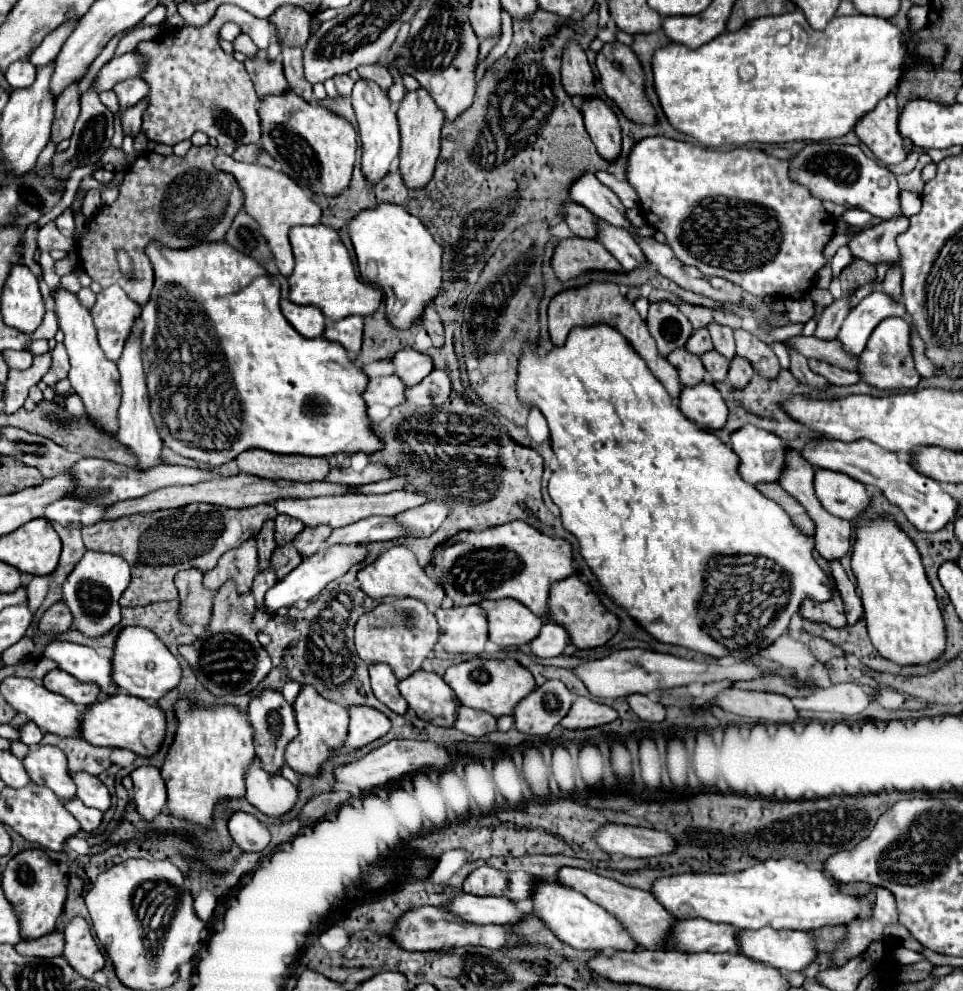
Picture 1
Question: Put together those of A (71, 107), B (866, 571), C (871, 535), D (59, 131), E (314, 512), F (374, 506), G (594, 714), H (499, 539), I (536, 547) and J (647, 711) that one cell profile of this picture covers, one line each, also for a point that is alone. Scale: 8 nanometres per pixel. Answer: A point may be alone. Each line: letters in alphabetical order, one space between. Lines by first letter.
A D
B C
E F
G
H I
J

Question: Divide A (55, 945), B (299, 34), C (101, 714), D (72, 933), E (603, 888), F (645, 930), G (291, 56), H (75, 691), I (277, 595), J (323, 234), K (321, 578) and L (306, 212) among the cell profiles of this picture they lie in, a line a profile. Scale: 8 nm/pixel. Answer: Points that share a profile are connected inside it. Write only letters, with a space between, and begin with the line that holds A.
A
B
C
D
E F
G
H
I K
J
L

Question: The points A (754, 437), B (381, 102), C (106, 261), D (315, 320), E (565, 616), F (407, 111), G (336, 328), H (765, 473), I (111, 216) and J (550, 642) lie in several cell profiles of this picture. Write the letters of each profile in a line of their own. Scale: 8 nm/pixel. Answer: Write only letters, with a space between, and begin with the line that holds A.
A H
B
C I
D
E
F
G
J

